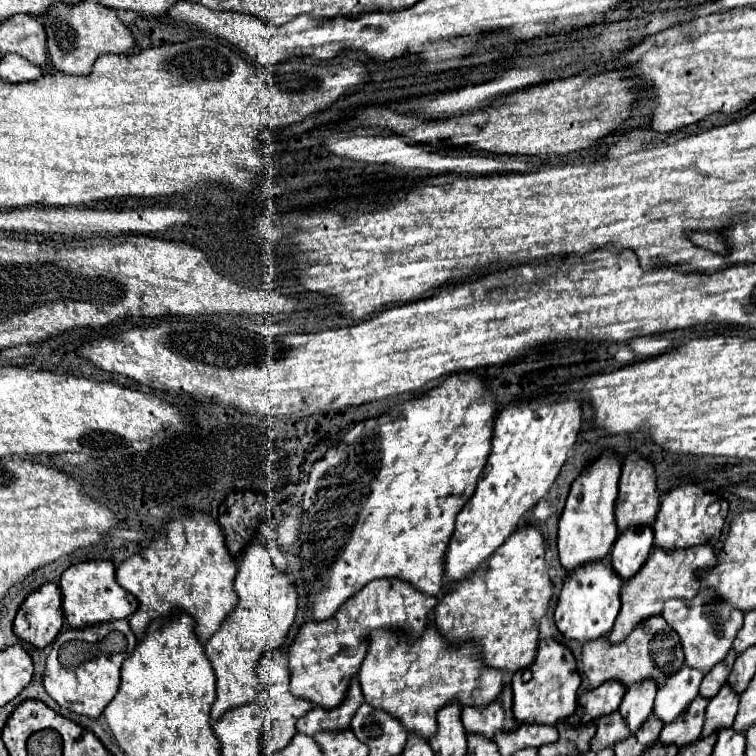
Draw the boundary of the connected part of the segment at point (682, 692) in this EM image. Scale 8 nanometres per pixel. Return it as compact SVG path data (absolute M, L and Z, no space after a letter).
M689 665L677 669L677 673L671 675L669 681L661 685L661 689L657 689L653 713L663 723L675 721L683 713L683 709L697 697L701 679L703 673L697 669L689 669Z

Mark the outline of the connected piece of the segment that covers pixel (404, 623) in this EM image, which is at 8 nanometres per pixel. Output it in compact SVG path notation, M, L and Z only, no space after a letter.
M375 579L367 583L359 593L349 597L333 617L325 621L307 619L299 629L291 649L291 693L301 699L309 699L325 709L335 709L345 699L351 679L357 675L361 661L369 647L369 633L379 627L411 629L411 637L419 637L427 627L431 611L437 605L437 597L419 593L411 583L401 579Z

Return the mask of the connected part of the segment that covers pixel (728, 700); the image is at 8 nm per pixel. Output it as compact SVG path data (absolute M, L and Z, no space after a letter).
M725 683L721 691L713 699L709 699L701 737L707 737L719 729L731 727L737 715L737 705L739 705L739 695L731 689L729 683Z

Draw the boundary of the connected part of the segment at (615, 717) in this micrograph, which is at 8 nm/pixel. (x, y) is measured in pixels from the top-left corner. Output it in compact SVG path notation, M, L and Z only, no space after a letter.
M609 713L609 717L601 717L601 721L597 721L597 733L589 745L593 751L601 751L605 747L613 747L617 741L623 741L627 737L629 725L625 725L621 713Z

